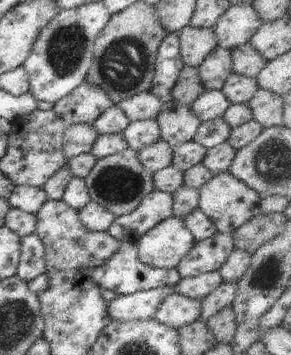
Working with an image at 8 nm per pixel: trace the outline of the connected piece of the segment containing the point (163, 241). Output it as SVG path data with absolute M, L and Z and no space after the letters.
M172 217L149 230L135 246L143 264L157 269L173 269L195 244L184 220Z

